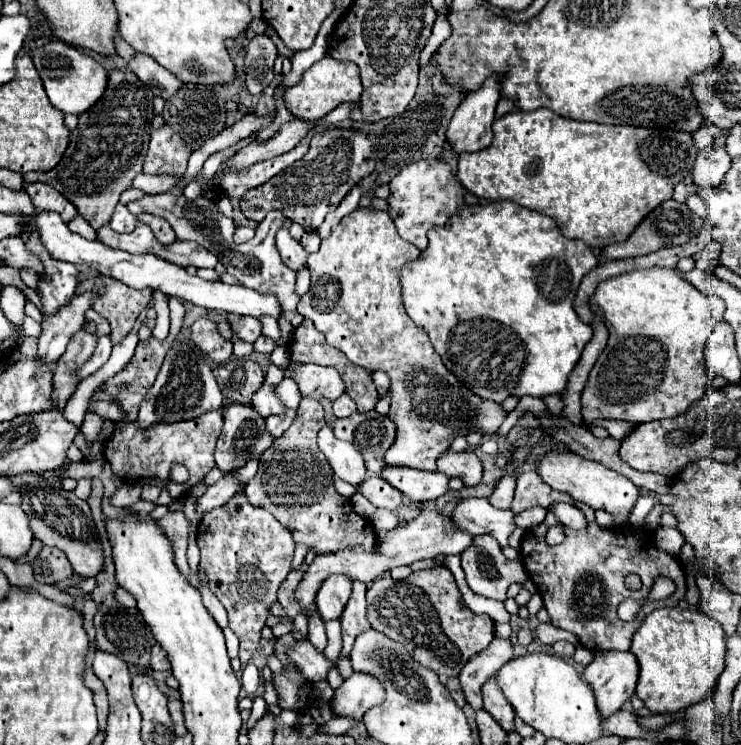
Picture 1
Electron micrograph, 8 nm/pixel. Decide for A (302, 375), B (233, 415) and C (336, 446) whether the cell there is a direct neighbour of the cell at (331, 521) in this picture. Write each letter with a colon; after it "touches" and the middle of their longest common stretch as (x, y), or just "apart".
A: touches (311, 398)
B: touches (267, 448)
C: touches (323, 452)

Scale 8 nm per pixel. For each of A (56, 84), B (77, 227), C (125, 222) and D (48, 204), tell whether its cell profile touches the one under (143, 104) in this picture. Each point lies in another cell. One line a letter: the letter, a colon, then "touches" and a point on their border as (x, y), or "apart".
A: touches (99, 98)
B: touches (87, 222)
C: touches (112, 213)
D: touches (56, 190)

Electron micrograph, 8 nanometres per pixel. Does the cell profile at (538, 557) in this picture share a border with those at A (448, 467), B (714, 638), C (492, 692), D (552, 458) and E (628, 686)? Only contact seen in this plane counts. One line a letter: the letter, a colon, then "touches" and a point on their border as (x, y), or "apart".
A: apart
B: touches (644, 619)
C: apart
D: touches (563, 492)
E: touches (611, 649)

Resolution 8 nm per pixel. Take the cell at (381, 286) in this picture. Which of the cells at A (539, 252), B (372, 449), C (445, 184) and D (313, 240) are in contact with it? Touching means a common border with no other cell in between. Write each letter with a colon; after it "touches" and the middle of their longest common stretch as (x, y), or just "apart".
A: touches (430, 339)
B: touches (394, 438)
C: touches (399, 234)
D: touches (317, 250)

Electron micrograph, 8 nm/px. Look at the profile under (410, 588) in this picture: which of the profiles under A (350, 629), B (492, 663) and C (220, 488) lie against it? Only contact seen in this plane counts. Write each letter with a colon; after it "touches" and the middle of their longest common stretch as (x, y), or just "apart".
A: touches (366, 608)
B: touches (465, 664)
C: apart

